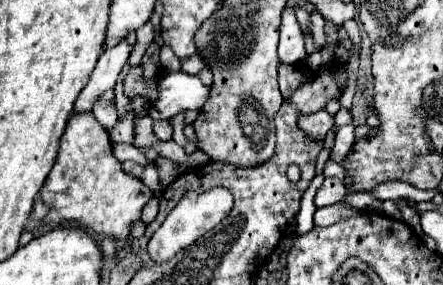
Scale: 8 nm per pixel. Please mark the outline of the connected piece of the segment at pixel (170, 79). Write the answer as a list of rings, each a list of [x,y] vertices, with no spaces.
[[[163,72],[159,86],[159,98],[149,108],[149,116],[153,120],[173,118],[181,110],[201,110],[213,90],[195,74],[185,72]]]

